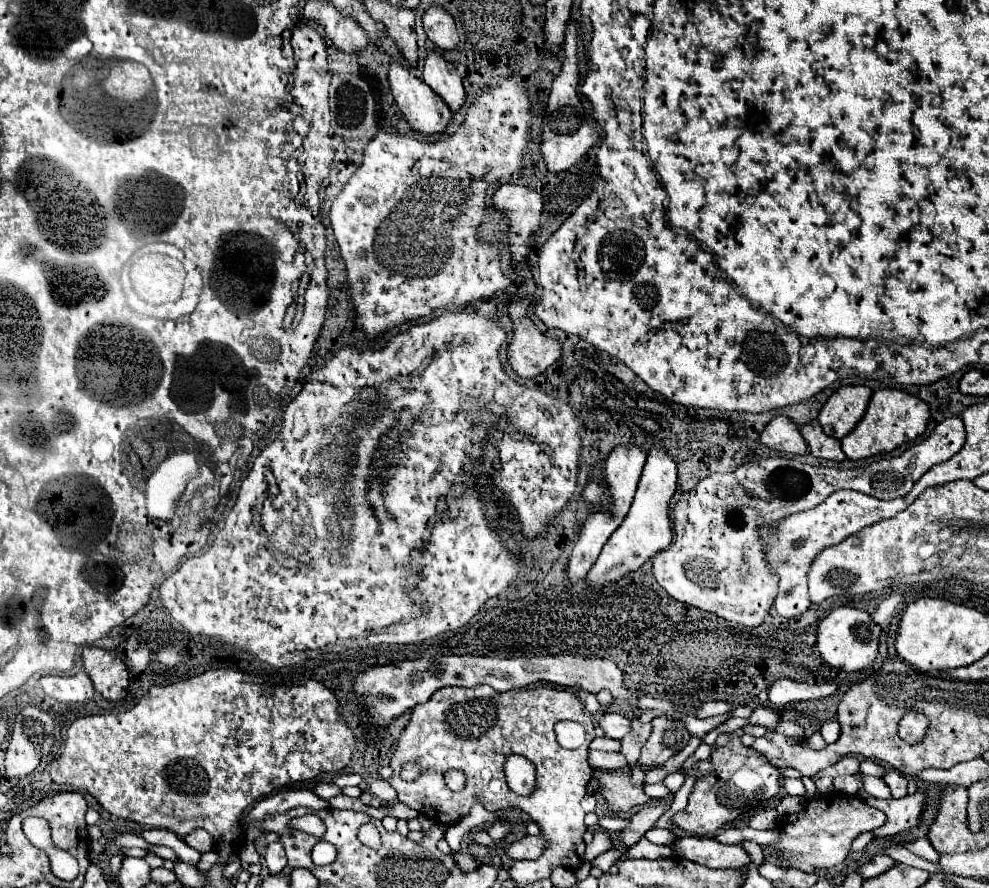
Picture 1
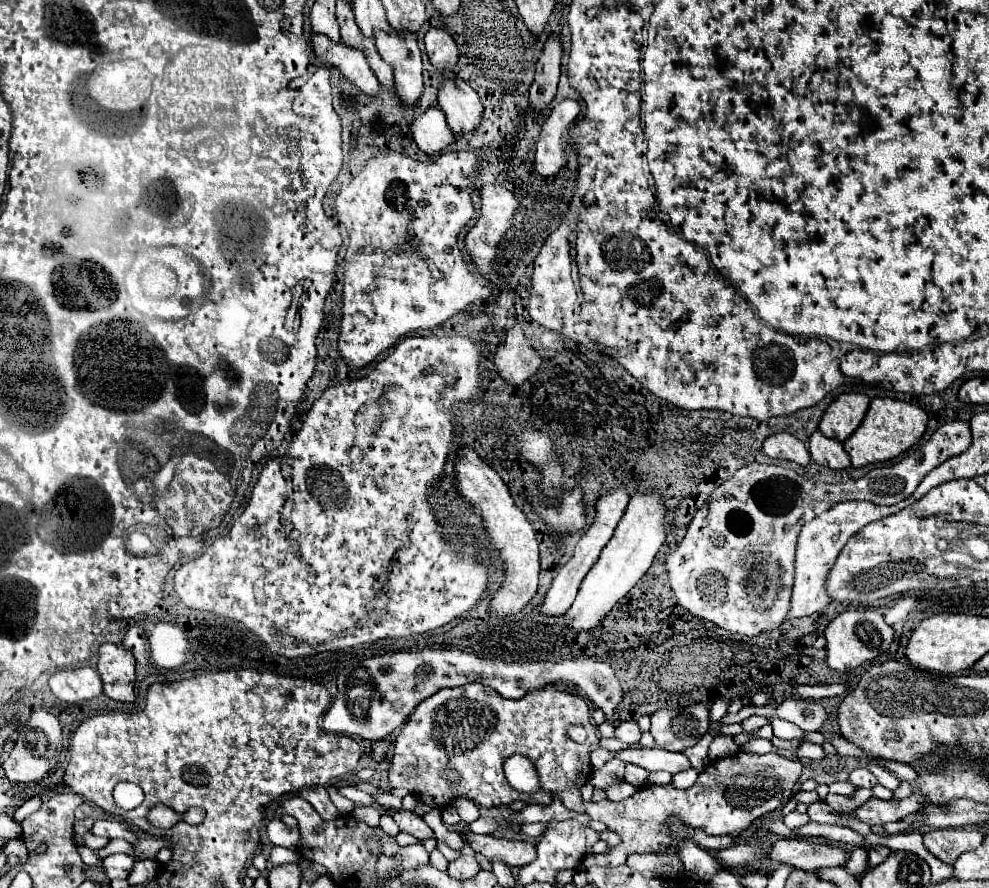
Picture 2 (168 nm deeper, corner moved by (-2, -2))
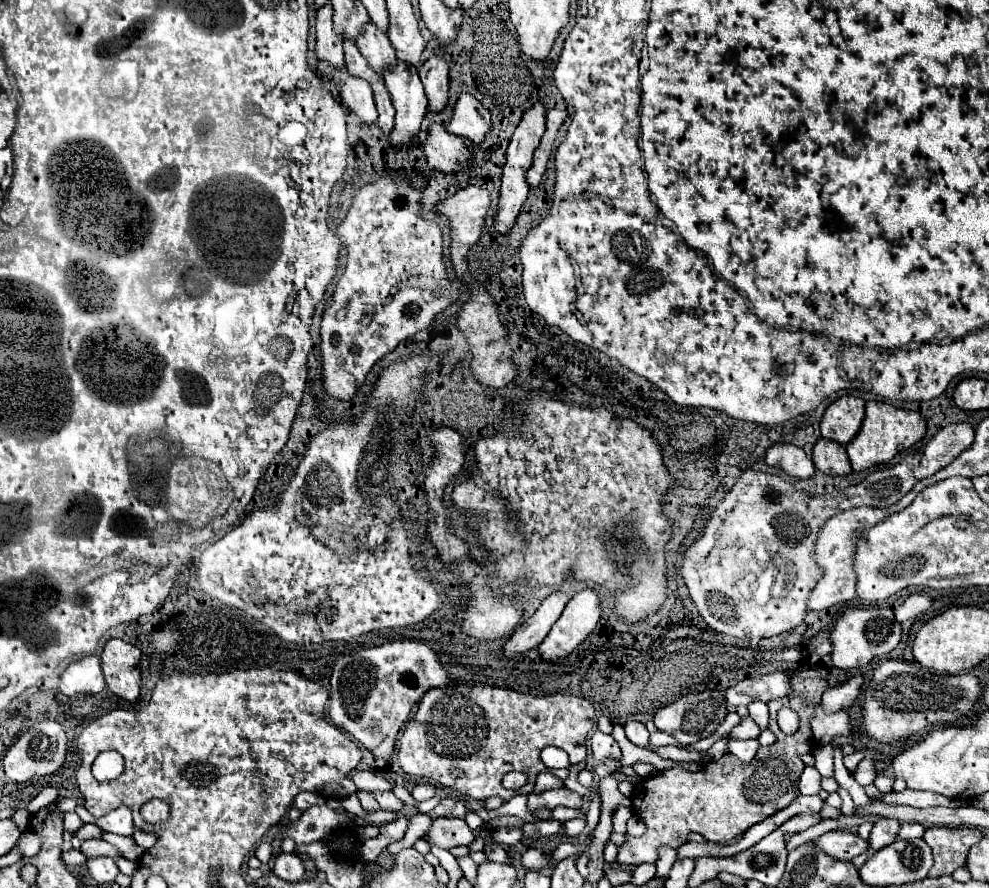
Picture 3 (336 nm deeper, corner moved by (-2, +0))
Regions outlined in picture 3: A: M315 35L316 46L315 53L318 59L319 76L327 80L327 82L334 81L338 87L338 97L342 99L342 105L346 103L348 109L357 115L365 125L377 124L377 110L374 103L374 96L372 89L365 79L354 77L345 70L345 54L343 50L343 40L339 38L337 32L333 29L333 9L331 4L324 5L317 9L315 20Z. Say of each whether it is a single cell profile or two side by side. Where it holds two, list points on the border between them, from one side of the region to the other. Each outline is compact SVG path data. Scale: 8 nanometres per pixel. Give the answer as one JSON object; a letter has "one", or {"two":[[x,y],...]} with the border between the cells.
{"A":{"two":[[318,60],[325,60],[336,68],[344,68]]}}

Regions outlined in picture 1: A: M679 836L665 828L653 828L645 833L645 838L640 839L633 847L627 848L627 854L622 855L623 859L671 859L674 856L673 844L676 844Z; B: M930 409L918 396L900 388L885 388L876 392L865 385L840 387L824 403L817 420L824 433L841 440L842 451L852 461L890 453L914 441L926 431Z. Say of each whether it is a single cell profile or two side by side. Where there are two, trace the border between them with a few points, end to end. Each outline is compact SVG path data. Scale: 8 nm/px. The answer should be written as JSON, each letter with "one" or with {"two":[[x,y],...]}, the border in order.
{"A":{"two":[[645,838],[651,842],[671,846]]},"B":{"two":[[873,392],[870,395],[863,415],[841,440]]}}

